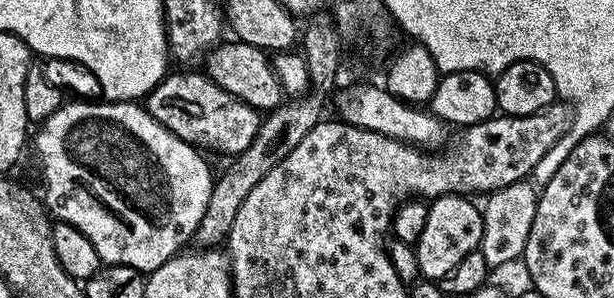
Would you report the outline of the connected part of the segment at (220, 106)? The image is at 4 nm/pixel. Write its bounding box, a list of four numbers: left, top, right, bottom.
[146,72,262,156]

